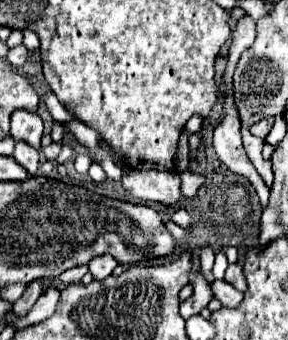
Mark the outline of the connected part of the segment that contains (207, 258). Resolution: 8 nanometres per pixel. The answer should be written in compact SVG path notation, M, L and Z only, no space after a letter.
M211 244L203 246L203 248L201 248L201 268L203 268L203 274L207 276L209 282L213 282L213 276L211 276L213 258L215 258L215 250L213 250L213 246L211 246Z

